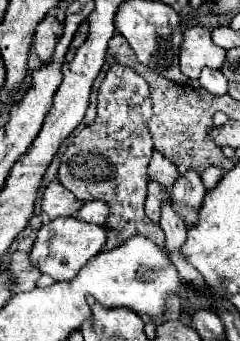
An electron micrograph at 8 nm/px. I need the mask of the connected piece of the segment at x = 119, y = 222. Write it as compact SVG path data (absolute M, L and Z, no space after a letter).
M112 65L106 73L106 79L98 93L98 117L92 125L84 127L76 137L74 143L66 149L62 155L62 165L58 171L58 181L72 191L80 201L104 201L110 207L110 217L106 221L106 245L104 249L110 251L122 243L126 243L134 235L144 235L150 241L154 241L160 249L164 249L164 233L160 225L152 223L144 213L144 201L148 193L148 177L146 167L152 157L152 137L146 129L148 121L152 117L152 101L150 101L150 89L148 83L134 73L130 67Z

